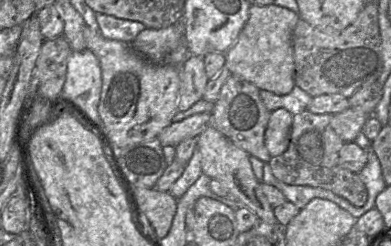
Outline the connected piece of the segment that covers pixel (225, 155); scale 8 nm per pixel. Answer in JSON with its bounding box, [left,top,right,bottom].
[197,126,277,224]

